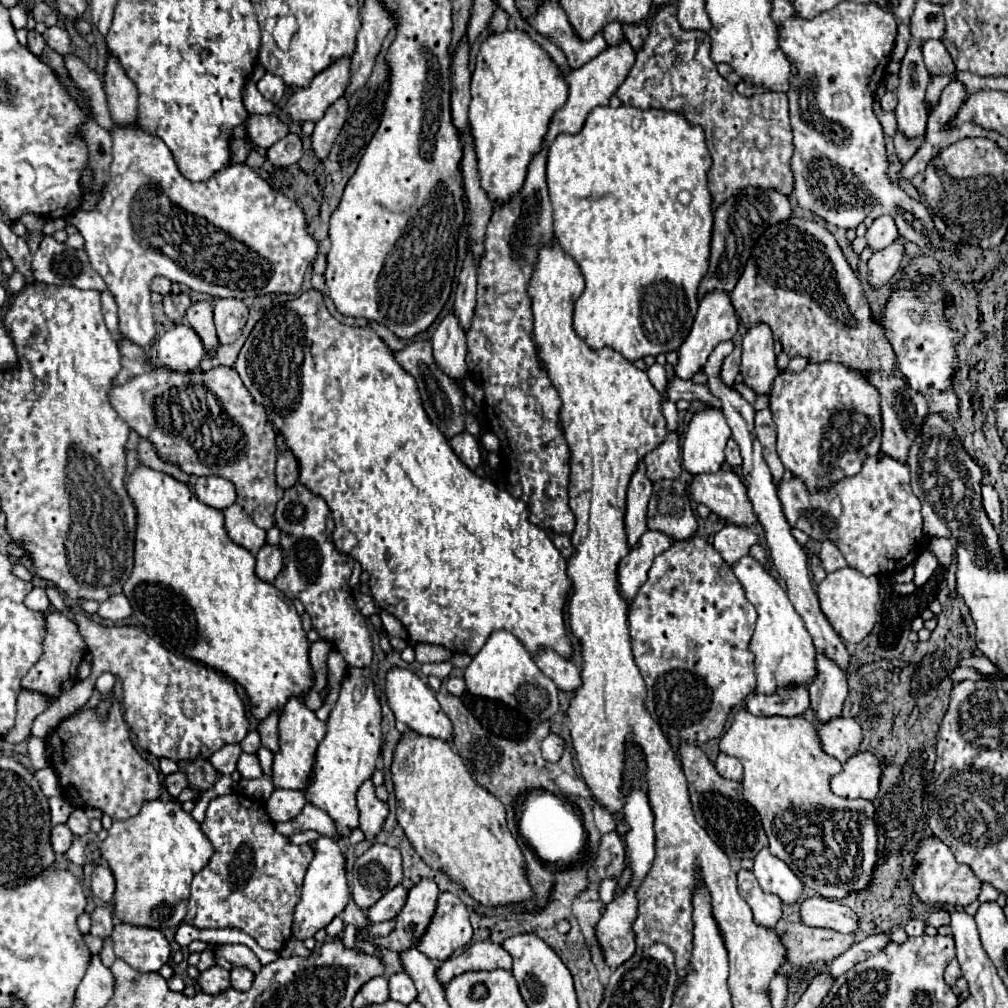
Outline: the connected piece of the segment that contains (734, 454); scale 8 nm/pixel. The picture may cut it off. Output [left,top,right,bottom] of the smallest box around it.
[726,438,742,466]

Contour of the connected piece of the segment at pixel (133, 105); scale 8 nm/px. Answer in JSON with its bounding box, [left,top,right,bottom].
[104,54,138,124]

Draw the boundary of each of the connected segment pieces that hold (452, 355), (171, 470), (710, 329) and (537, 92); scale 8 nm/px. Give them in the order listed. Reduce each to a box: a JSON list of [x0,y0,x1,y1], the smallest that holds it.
[[432,312,466,380],[136,438,190,484],[676,290,738,380],[470,30,568,202]]

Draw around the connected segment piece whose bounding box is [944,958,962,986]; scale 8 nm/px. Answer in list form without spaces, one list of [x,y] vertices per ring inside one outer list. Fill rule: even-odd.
[[[954,958],[950,964],[948,964],[948,968],[946,968],[946,982],[950,984],[950,986],[954,986],[954,982],[958,980],[962,976],[962,970],[960,970],[960,964],[958,964],[958,960]]]

